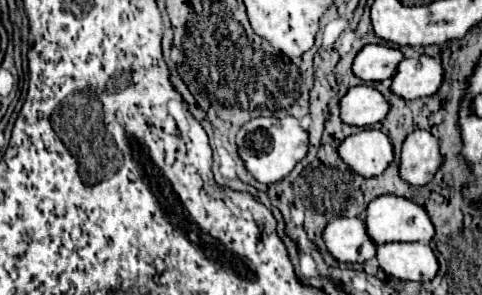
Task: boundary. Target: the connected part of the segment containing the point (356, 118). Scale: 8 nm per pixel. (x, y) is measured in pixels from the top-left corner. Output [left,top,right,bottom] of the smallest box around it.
[342,86,390,126]

